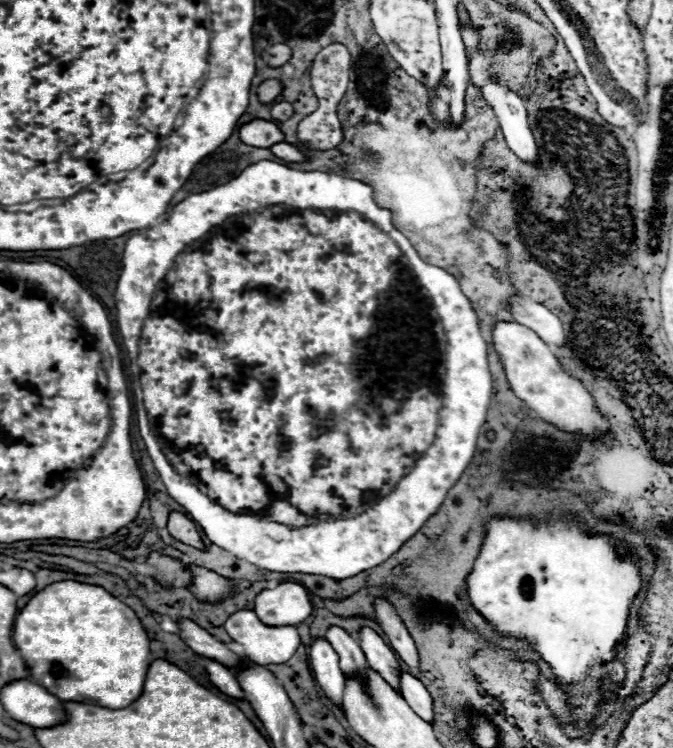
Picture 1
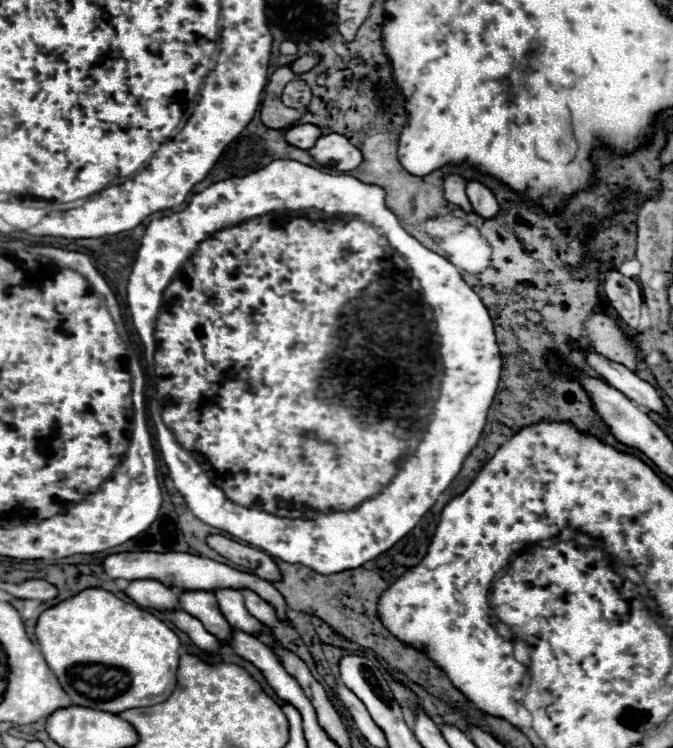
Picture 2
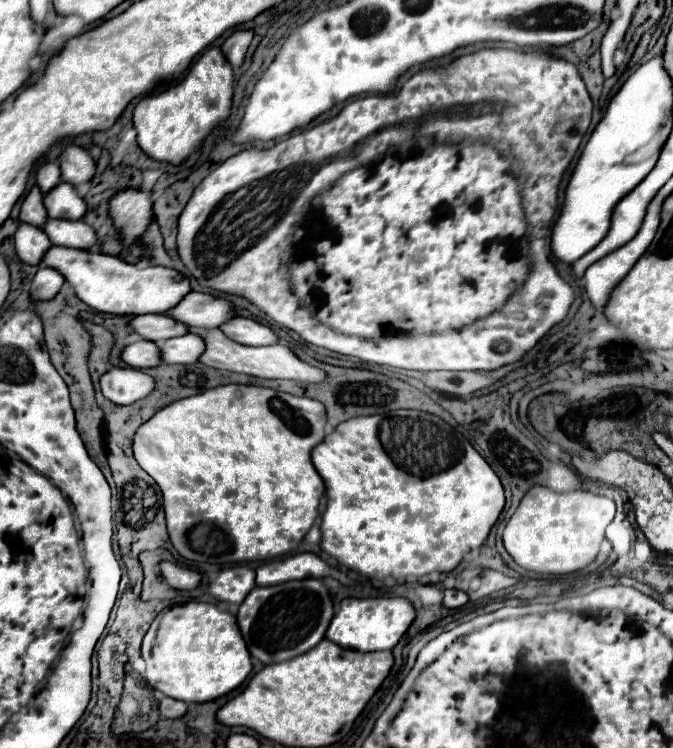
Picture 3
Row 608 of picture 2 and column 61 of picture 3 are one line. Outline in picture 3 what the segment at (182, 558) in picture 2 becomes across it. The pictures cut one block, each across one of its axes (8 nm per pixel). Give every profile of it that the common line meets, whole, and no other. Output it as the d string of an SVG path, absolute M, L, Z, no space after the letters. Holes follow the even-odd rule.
M40 266L32 286L30 286L30 300L32 302L42 302L42 300L52 300L64 284L64 276L52 268Z

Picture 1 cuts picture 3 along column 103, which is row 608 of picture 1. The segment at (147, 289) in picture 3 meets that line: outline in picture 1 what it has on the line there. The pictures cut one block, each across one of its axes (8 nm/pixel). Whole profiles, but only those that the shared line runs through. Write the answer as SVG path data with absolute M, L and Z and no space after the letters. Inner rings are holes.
M284 582L278 588L262 590L254 598L254 612L266 626L298 626L300 622L304 622L312 614L312 604L310 604L308 592L302 584Z

